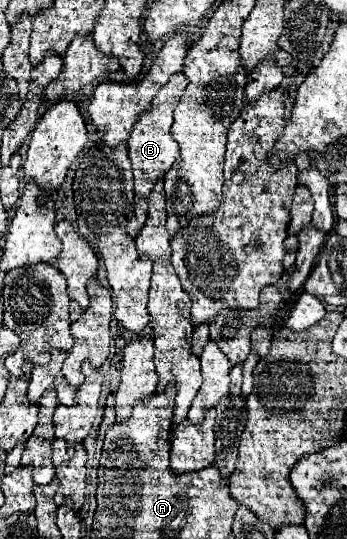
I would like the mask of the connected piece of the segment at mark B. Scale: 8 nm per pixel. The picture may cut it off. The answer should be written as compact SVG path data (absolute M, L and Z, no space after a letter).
M176 74L172 76L172 80L156 94L156 98L152 100L152 110L146 112L144 116L140 116L136 128L132 128L130 138L128 138L128 156L132 162L132 172L134 172L134 194L136 194L136 208L134 208L134 218L128 222L128 232L132 238L136 238L142 230L142 224L146 222L146 214L148 214L148 196L152 192L152 188L156 186L156 182L172 168L172 164L178 160L178 148L176 142L170 136L170 126L174 122L174 108L178 106L178 100L182 96L182 92L186 90L188 80L184 78L184 74Z

